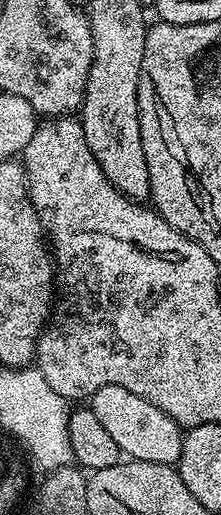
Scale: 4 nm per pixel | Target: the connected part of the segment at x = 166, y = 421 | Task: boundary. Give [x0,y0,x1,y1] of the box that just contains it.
[91,385,183,466]

